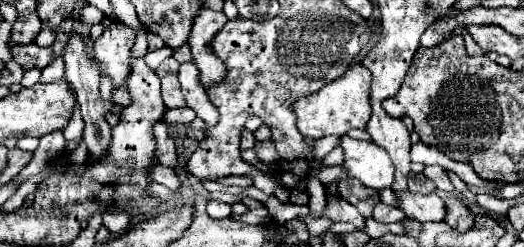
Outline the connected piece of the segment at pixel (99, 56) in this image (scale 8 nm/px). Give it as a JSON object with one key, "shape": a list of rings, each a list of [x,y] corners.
{"shape":[[[116,23],[116,25],[110,25],[100,35],[100,39],[94,43],[94,49],[92,49],[94,51],[92,63],[100,69],[100,73],[112,79],[114,91],[110,101],[120,107],[128,107],[132,103],[126,81],[128,81],[127,71],[130,71],[127,67],[130,65],[128,51],[132,49],[134,37],[136,37],[134,29],[130,29],[128,25]]]}

